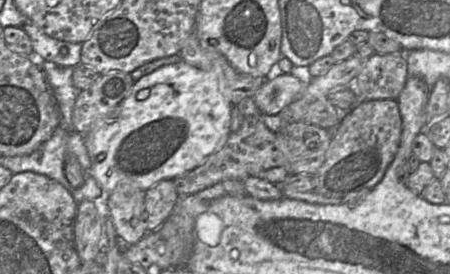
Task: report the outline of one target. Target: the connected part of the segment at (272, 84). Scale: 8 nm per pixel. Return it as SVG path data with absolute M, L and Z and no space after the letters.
M282 74L267 80L253 96L259 111L278 115L292 102L302 96L307 84L292 74Z

